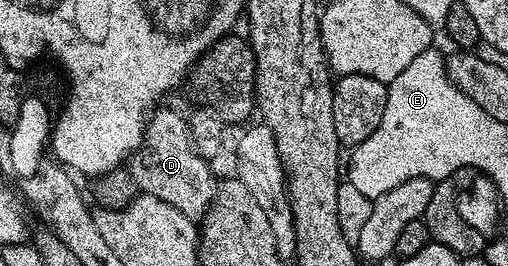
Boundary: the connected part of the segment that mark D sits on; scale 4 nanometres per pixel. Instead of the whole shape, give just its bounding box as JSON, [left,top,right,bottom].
[128,111,216,220]

